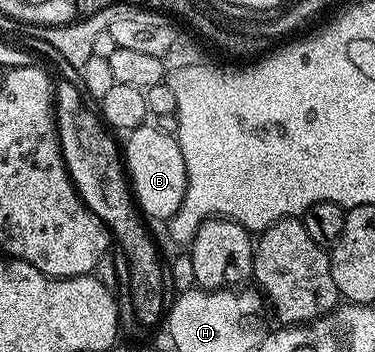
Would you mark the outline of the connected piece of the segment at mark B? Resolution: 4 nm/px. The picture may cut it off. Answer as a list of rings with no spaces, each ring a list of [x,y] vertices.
[[[142,125],[128,132],[126,139],[129,140],[123,143],[123,162],[141,214],[150,220],[172,219],[187,193],[187,165],[177,136],[163,133],[156,125]]]

